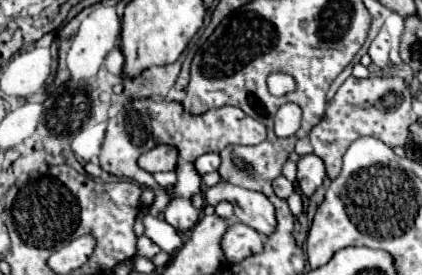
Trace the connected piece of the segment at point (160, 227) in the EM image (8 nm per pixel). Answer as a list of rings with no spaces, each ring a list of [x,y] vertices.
[[[147,215],[143,219],[143,225],[145,225],[145,235],[157,243],[163,251],[167,253],[177,253],[181,247],[183,247],[183,239],[179,235],[179,231],[175,227],[171,227],[167,221],[161,221],[153,215]]]

